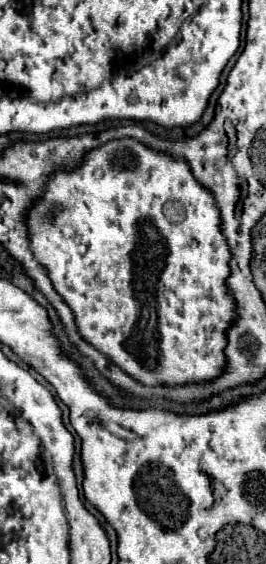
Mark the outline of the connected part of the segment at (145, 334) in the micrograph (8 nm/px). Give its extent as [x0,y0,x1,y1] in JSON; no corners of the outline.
[29,140,235,384]

